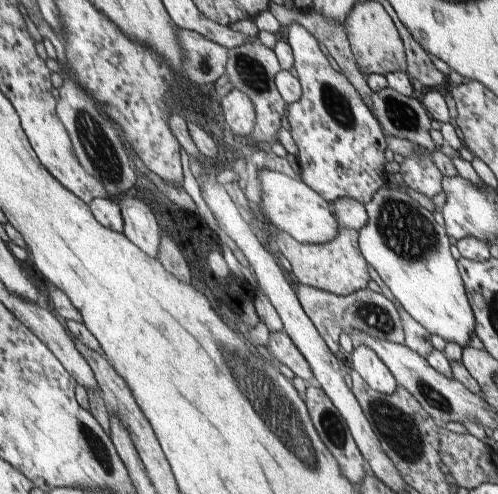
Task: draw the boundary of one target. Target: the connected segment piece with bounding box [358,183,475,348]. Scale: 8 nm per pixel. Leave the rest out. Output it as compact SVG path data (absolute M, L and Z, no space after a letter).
M388 183L374 193L372 200L365 204L365 209L368 220L366 226L358 231L360 252L385 282L392 300L401 304L430 334L437 334L446 342L456 342L463 348L469 345L470 334L474 330L474 313L468 302L457 260L450 253L450 238L445 228L434 219L434 213L422 207L408 194L392 189Z

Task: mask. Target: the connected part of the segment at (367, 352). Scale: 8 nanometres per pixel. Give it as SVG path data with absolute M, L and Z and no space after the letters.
M356 344L350 361L353 370L358 372L370 388L387 395L396 390L398 384L394 375L370 347Z

